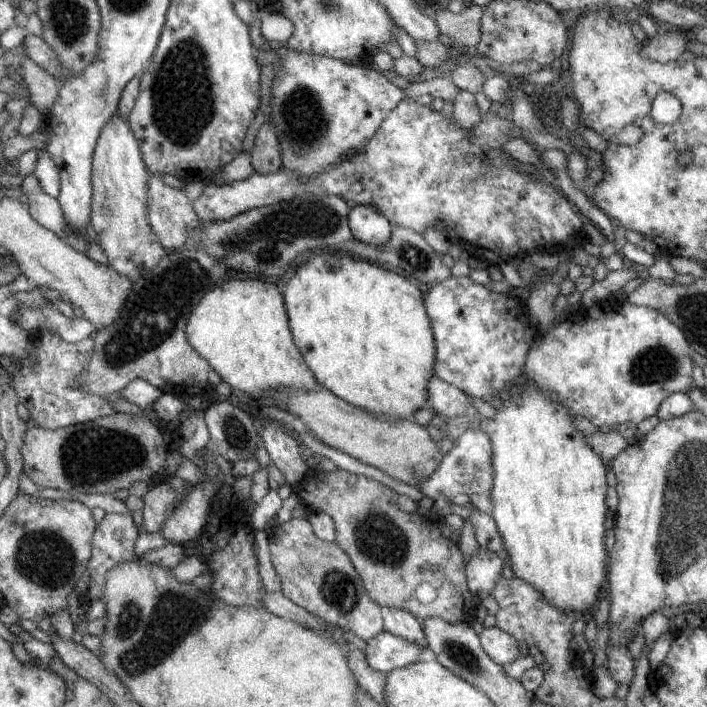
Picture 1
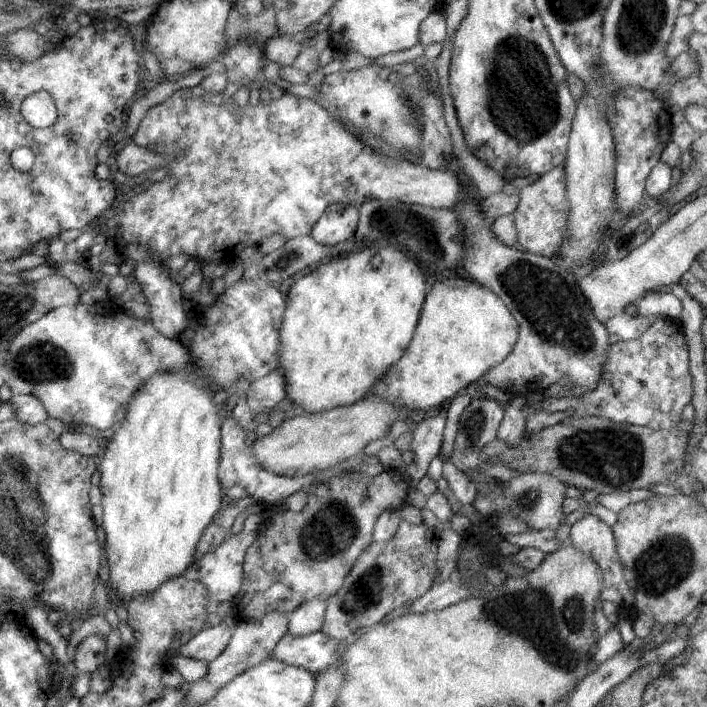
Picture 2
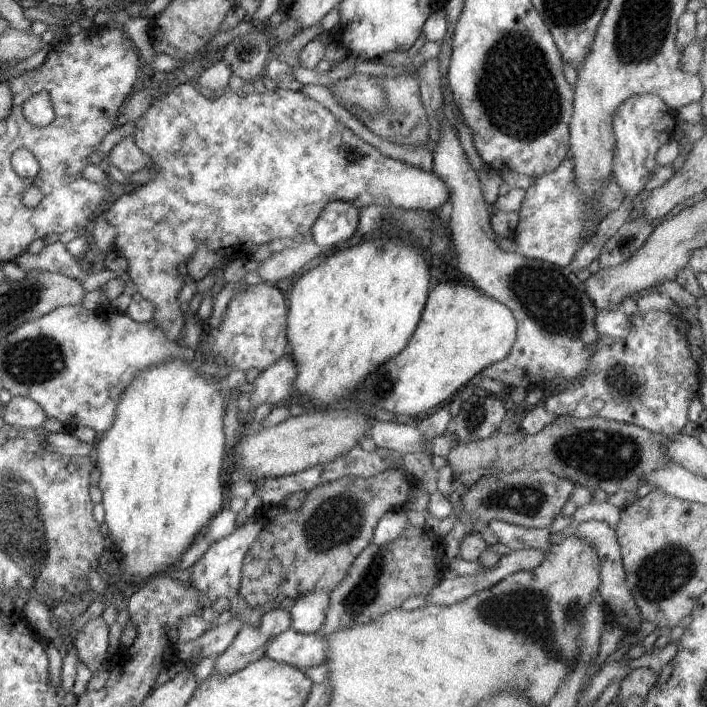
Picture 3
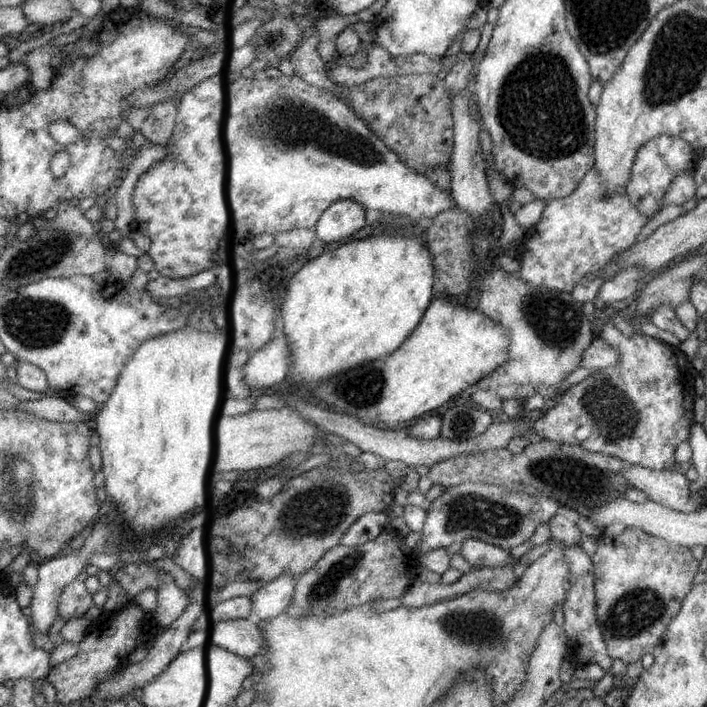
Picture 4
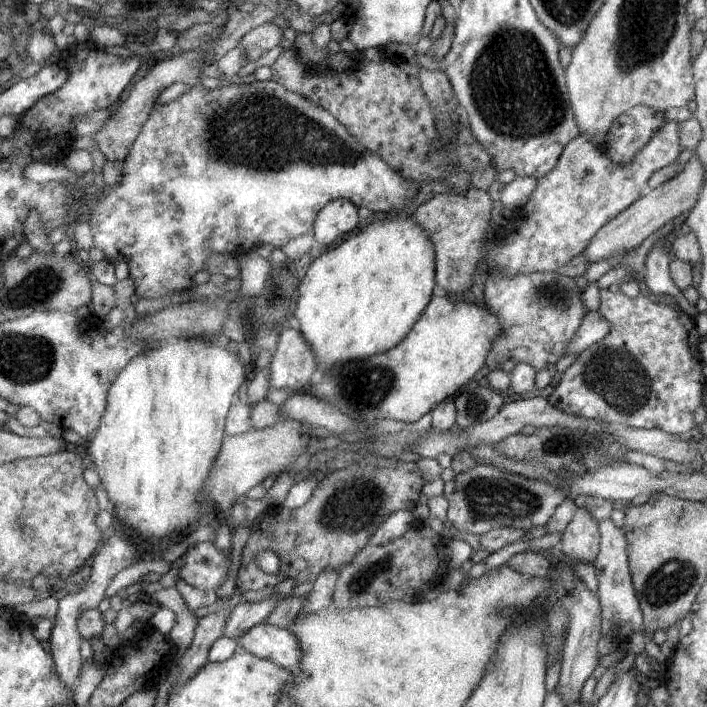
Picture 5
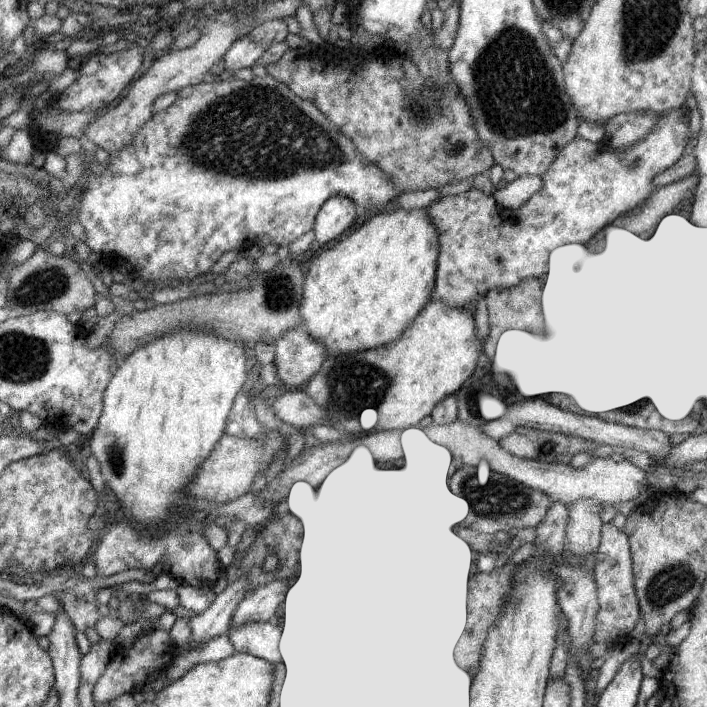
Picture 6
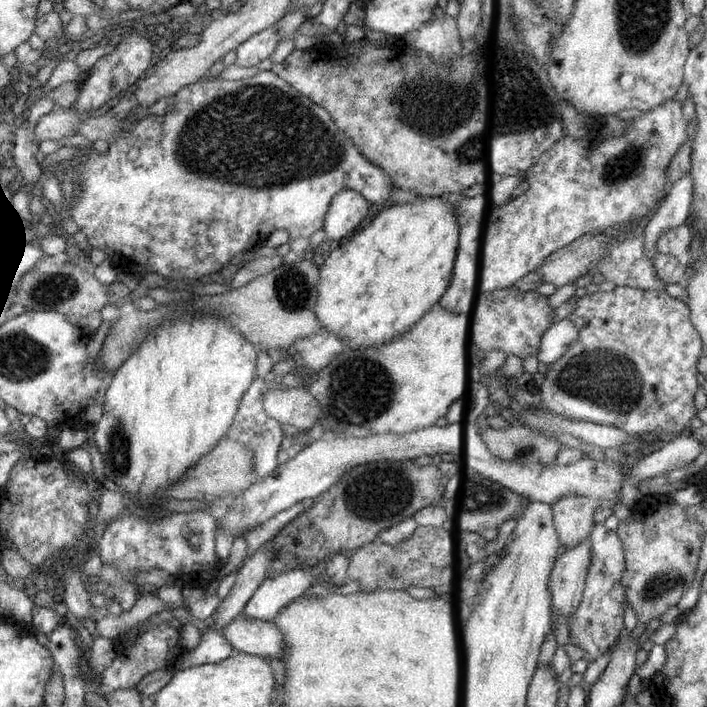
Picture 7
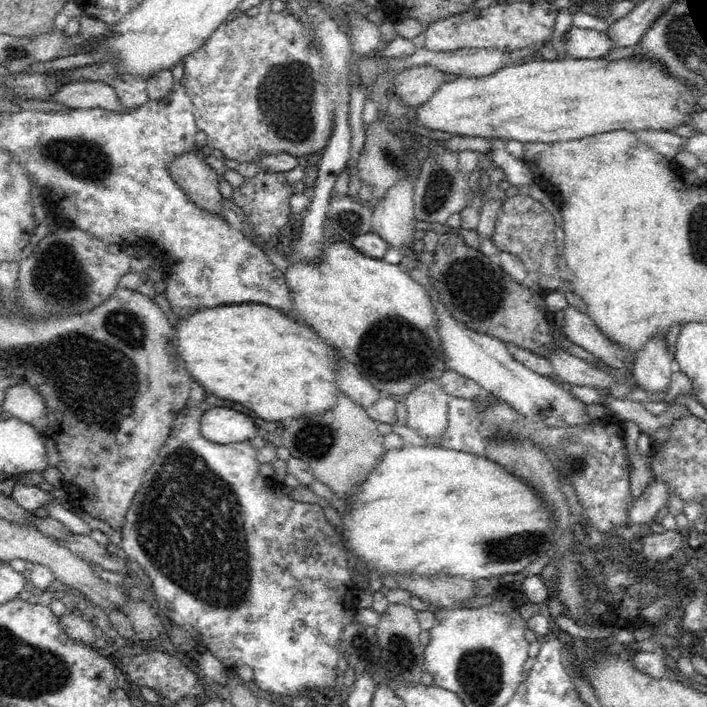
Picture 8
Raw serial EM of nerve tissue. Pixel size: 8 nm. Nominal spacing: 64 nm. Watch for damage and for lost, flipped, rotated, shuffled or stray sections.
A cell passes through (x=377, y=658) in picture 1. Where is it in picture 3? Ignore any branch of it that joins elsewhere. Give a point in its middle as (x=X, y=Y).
(x=299, y=650)

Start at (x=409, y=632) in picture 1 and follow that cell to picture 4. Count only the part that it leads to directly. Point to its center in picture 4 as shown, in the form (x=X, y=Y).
(x=274, y=599)

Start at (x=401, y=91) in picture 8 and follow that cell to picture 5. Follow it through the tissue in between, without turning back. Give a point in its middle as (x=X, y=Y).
(x=581, y=542)

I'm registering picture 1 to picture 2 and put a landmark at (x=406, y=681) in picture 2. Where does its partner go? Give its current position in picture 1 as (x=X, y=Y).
(x=300, y=681)

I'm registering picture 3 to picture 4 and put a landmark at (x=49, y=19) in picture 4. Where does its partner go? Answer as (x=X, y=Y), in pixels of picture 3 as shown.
(x=3, y=57)

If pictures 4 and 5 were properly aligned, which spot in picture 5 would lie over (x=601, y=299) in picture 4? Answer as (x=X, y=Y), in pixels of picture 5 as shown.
(x=597, y=271)

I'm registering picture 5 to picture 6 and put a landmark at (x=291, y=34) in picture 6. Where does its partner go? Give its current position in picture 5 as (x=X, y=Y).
(x=291, y=34)

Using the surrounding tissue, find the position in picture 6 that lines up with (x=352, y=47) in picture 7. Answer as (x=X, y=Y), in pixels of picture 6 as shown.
(x=343, y=47)

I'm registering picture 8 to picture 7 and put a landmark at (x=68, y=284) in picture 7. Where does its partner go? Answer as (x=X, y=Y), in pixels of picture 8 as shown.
(x=391, y=650)

